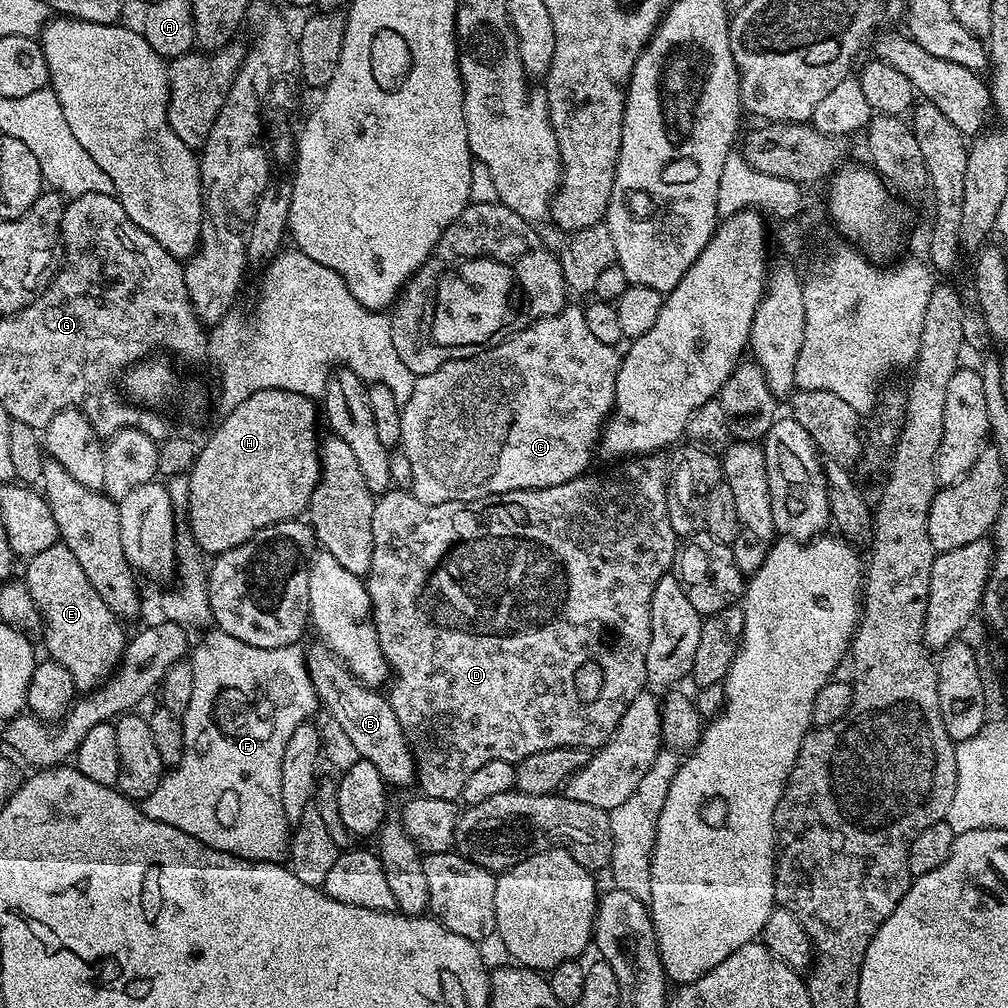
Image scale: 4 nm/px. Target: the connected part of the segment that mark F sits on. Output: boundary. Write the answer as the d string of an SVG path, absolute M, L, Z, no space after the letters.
M211 630L200 641L195 641L190 652L190 663L194 670L194 694L190 697L190 706L184 711L184 756L179 764L175 765L160 781L158 790L150 794L142 807L144 812L152 820L164 822L166 826L172 826L190 834L190 838L198 838L206 846L214 850L222 850L226 854L240 856L243 860L271 860L280 862L285 859L290 839L290 821L286 818L286 810L282 810L282 754L286 750L286 742L290 742L290 734L298 730L300 724L309 723L311 714L318 708L314 682L308 673L308 661L306 652L300 644L291 644L281 648L259 648L250 646L246 642L238 642L238 638L230 638L230 634L219 630Z

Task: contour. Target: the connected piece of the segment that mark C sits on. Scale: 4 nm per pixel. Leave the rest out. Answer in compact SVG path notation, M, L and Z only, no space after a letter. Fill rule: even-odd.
M566 306L550 318L536 320L530 327L511 333L507 340L493 343L470 358L451 360L438 366L438 370L430 374L417 376L414 382L414 394L410 394L400 414L402 418L400 443L407 457L410 458L410 467L413 471L410 491L413 496L427 504L459 504L470 500L487 500L494 496L501 496L504 492L558 486L583 476L589 471L588 463L592 460L592 451L601 443L604 425L616 406L616 379L622 356L617 345L602 342L599 338L594 338L590 330L586 330L583 307L572 307Z

